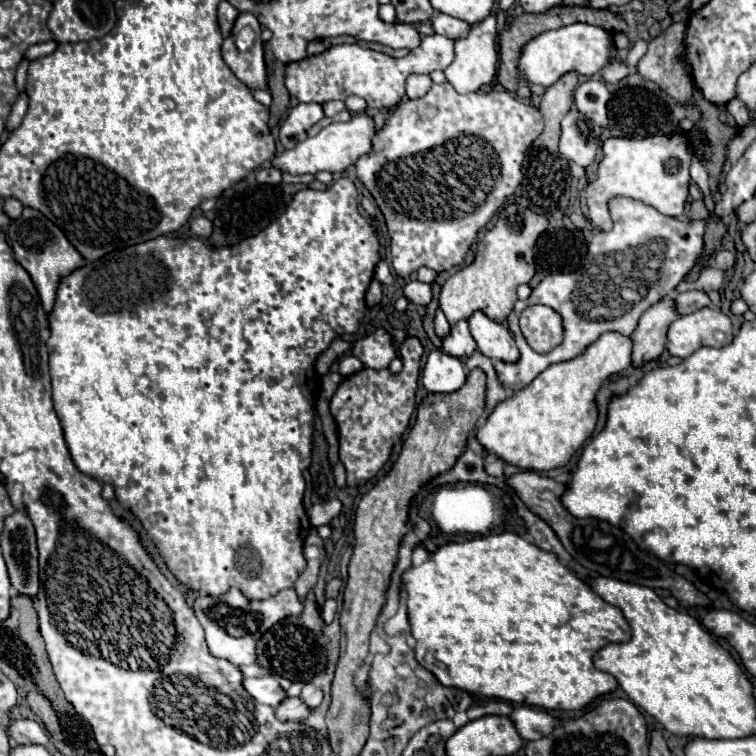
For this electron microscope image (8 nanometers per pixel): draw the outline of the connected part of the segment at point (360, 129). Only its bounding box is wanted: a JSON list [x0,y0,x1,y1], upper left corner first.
[272,113,376,173]

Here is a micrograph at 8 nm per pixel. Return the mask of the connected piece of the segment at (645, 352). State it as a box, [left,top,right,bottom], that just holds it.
[632,297,676,367]

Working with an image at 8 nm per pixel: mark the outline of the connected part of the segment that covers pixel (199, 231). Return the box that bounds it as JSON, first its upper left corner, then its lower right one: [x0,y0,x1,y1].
[190,215,214,239]

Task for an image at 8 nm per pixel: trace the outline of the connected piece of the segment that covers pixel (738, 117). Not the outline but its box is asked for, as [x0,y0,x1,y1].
[726,99,750,127]

